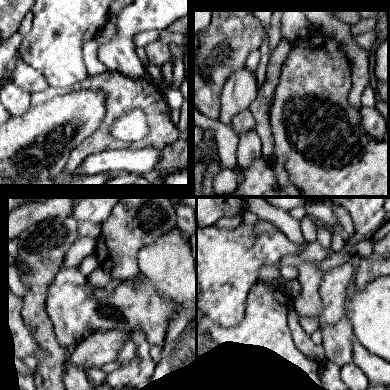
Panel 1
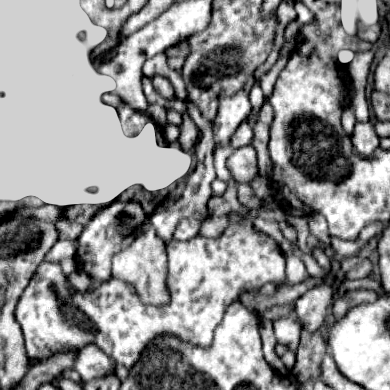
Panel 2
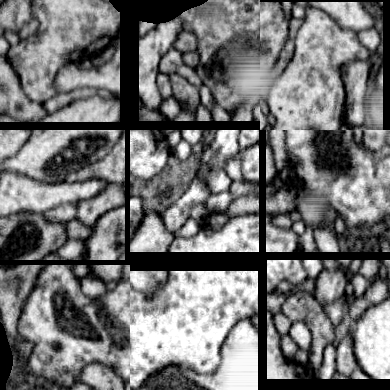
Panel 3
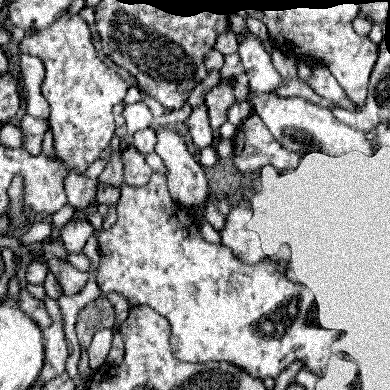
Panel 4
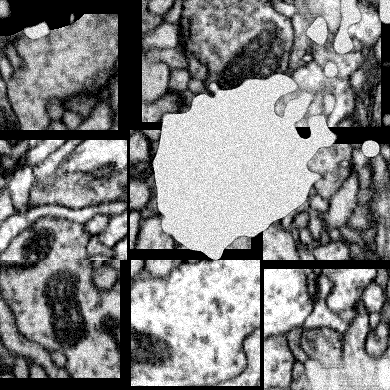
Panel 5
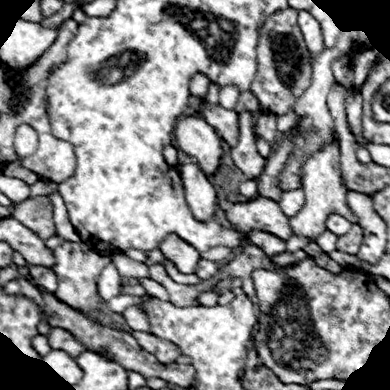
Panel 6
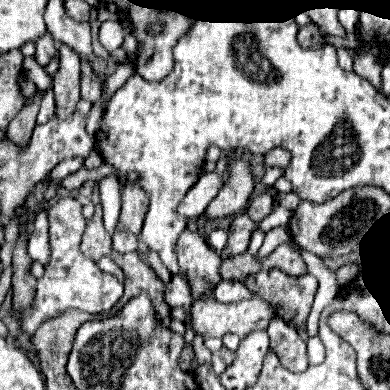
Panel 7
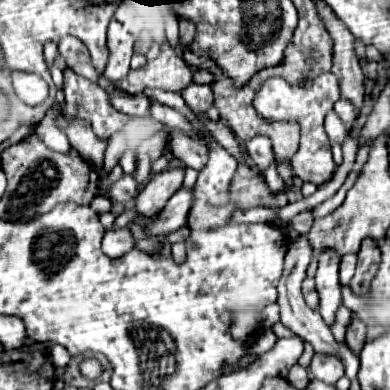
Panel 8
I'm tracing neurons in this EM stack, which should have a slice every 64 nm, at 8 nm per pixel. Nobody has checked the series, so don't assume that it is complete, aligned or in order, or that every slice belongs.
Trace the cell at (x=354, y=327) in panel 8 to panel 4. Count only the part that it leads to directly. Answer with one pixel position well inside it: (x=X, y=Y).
(x=29, y=305)

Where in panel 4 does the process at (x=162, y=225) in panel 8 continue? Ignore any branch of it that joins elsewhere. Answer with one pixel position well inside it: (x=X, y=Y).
(x=186, y=184)

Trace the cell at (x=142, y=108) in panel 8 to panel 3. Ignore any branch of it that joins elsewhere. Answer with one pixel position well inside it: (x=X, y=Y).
(x=171, y=108)

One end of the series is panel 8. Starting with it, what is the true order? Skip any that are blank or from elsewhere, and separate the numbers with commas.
8, 7, 6, 5, 4, 3, 2, 1

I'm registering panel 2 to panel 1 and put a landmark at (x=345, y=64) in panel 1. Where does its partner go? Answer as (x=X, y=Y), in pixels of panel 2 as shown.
(x=342, y=81)

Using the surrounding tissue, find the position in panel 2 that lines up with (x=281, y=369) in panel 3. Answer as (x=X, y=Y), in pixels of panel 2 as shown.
(x=267, y=375)

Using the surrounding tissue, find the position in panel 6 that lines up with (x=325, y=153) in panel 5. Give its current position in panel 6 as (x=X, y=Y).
(x=189, y=331)

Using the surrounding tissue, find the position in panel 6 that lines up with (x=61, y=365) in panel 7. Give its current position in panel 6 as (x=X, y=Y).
(x=280, y=385)

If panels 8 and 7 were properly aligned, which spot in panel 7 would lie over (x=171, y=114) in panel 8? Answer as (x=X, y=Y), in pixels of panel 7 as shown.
(x=203, y=283)

